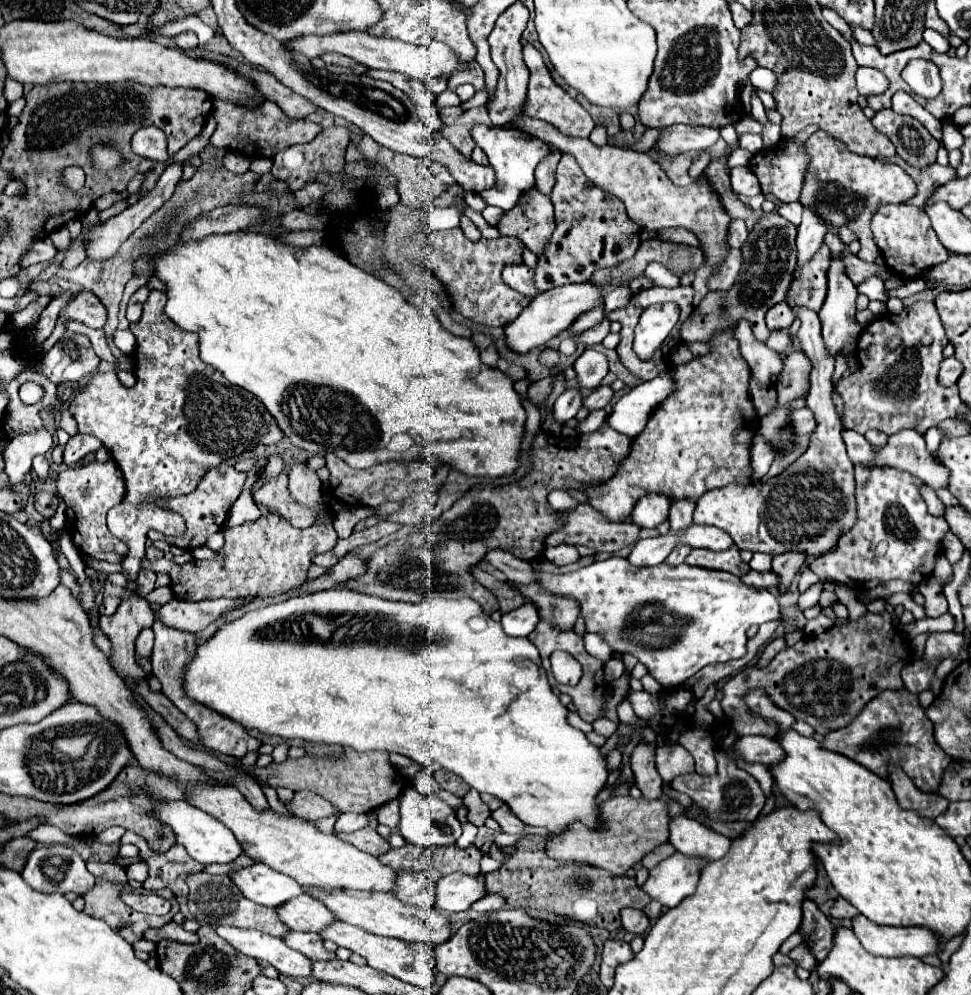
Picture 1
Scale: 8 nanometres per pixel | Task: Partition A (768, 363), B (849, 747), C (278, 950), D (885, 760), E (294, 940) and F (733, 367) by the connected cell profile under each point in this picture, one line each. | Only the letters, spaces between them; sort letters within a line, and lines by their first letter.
A
B D
C
E
F

